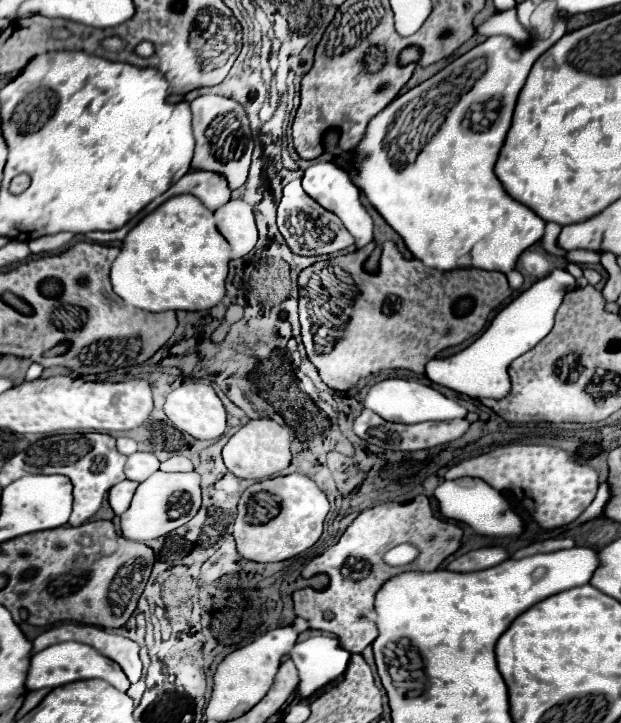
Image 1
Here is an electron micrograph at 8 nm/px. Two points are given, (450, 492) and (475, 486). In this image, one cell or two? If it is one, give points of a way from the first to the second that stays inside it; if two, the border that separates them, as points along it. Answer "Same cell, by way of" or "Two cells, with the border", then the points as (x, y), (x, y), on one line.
Same cell, by way of (464, 494)

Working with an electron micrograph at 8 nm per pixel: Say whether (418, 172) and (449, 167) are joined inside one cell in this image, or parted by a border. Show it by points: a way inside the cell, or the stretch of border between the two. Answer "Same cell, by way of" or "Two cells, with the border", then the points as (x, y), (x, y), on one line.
Same cell, by way of (438, 180)

